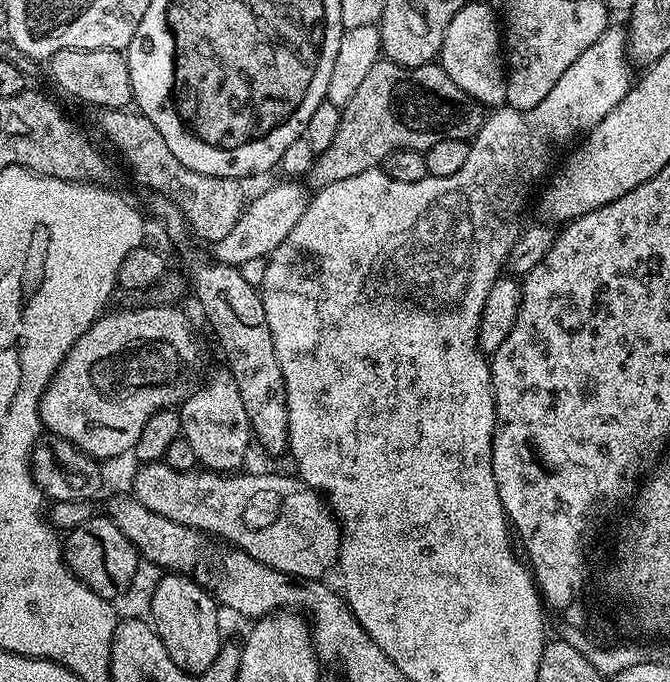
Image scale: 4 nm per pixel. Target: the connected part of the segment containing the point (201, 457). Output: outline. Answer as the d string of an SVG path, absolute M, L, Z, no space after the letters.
M220 368L203 386L184 400L178 408L182 438L190 442L197 461L205 469L228 474L241 469L241 464L252 446L253 435L249 426L249 415L242 406L237 384L226 368Z

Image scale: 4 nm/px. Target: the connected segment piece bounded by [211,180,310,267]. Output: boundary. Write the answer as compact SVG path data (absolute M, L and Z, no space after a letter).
M282 180L282 183L266 189L253 201L251 199L245 205L238 222L235 223L230 233L226 234L225 238L215 241L215 244L211 247L213 248L213 259L219 264L239 267L242 262L248 262L251 258L269 257L271 252L289 236L290 230L298 224L298 220L302 218L302 214L305 213L310 194L309 192L307 193L305 188L300 184L303 183L296 180Z

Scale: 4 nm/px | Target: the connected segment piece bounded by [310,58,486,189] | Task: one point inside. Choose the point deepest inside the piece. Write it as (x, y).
(396, 108)

